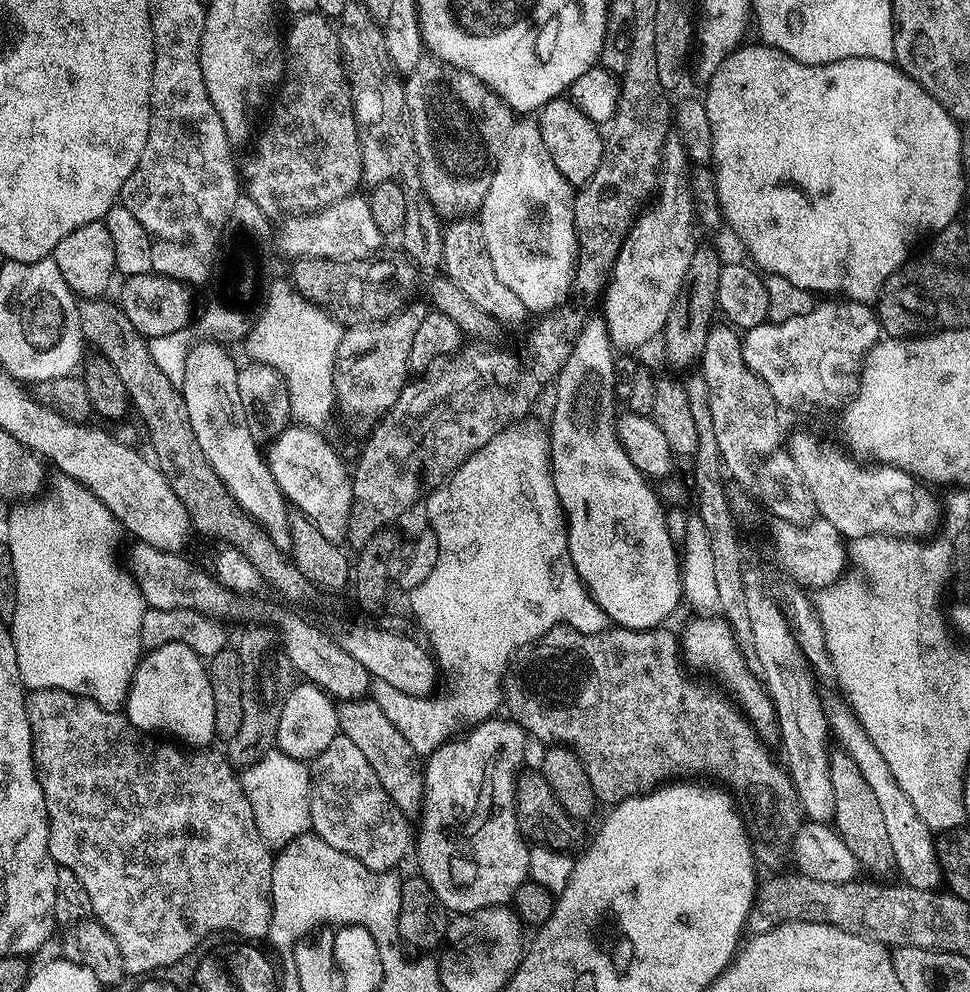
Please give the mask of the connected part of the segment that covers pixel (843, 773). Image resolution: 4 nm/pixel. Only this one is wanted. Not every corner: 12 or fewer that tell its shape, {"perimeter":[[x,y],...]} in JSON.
{"perimeter":[[829,755],[831,823],[865,869],[891,861],[890,833],[858,762]]}

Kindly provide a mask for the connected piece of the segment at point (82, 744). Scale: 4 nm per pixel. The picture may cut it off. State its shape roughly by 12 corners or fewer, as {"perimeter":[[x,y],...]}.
{"perimeter":[[26,696],[50,854],[135,973],[255,941],[274,852],[221,753]]}

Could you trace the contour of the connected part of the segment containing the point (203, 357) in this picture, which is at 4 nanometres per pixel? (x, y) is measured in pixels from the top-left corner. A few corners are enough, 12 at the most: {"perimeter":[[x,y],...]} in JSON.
{"perimeter":[[201,340],[178,387],[206,462],[277,552],[290,505],[238,395],[238,364]]}

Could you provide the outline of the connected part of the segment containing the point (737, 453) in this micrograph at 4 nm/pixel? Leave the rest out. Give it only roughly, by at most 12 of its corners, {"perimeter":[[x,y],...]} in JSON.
{"perimeter":[[713,327],[698,368],[725,473],[755,485],[781,447],[781,413]]}

